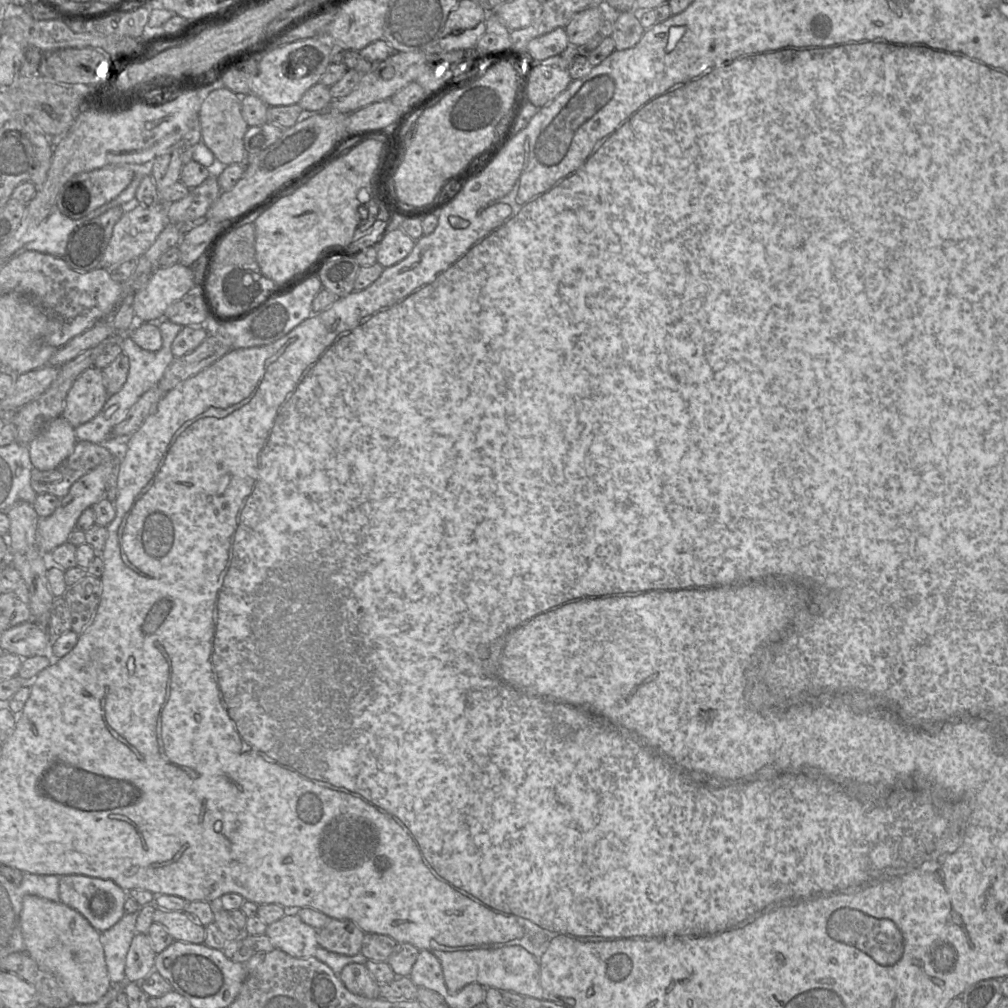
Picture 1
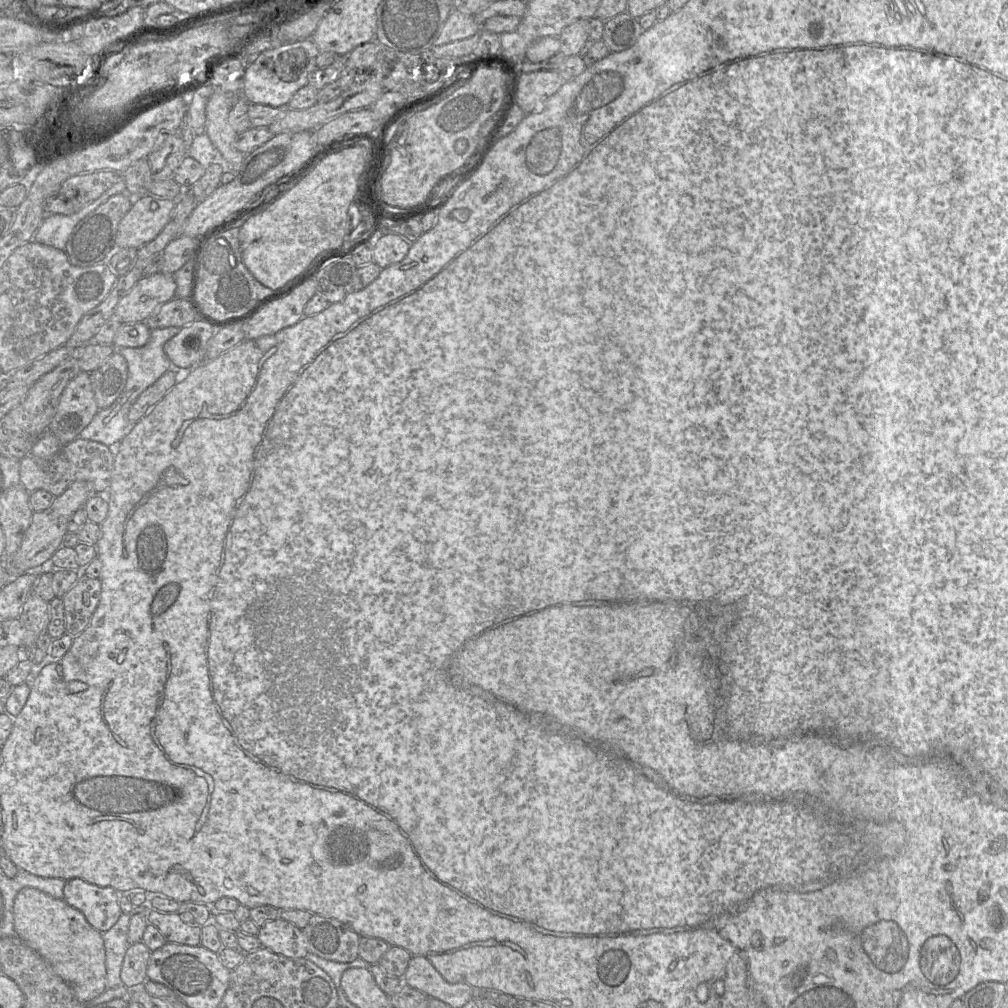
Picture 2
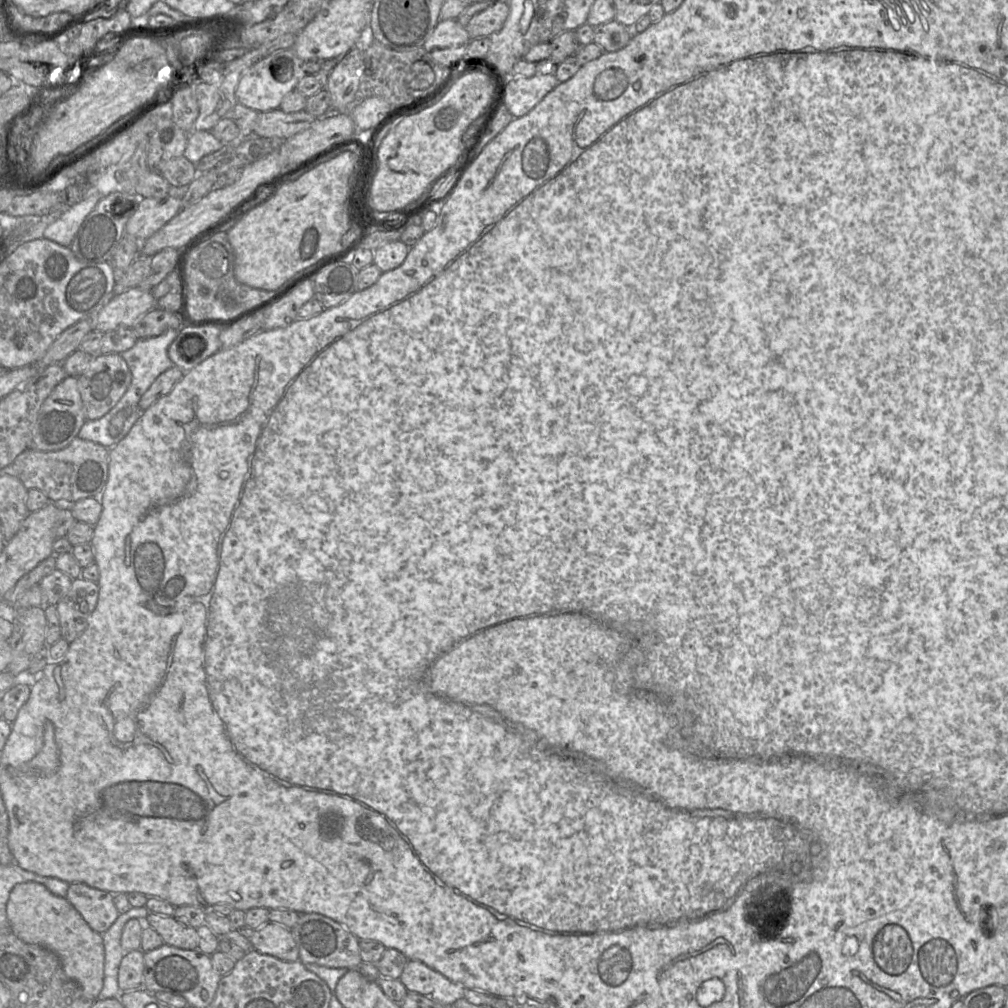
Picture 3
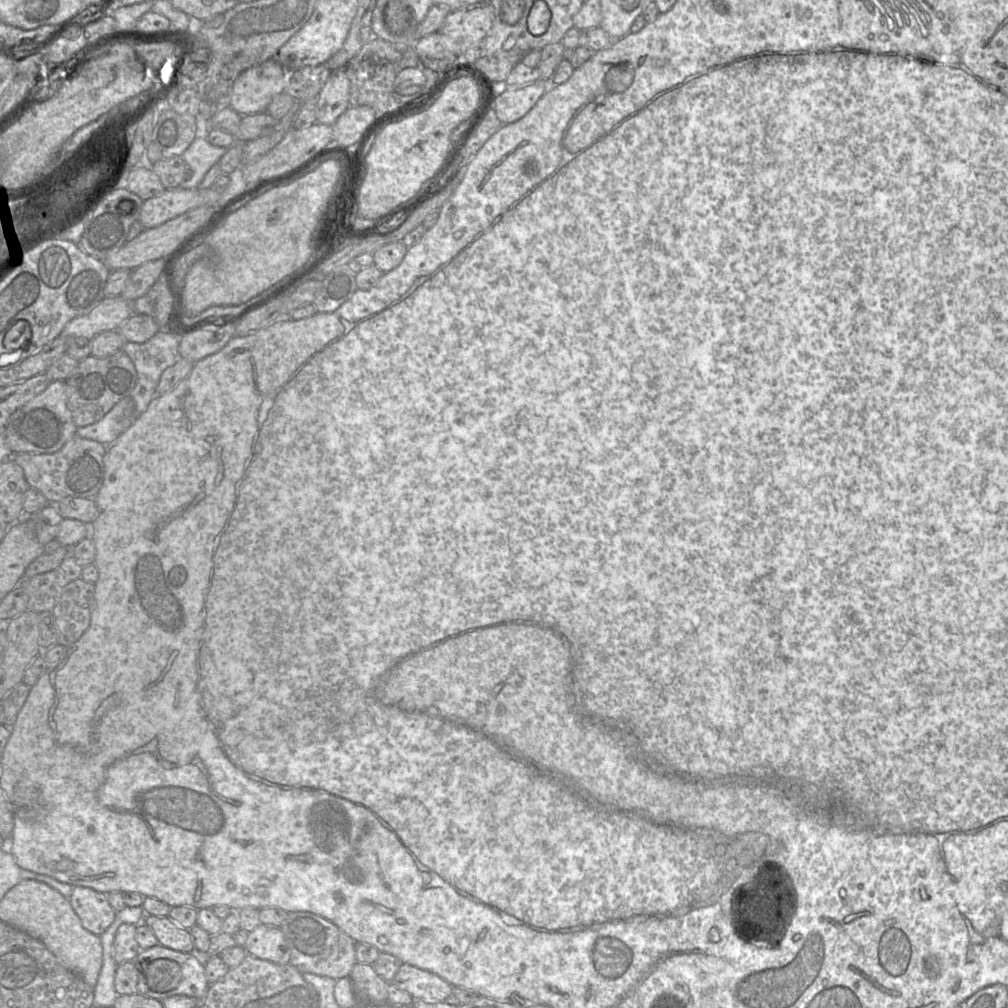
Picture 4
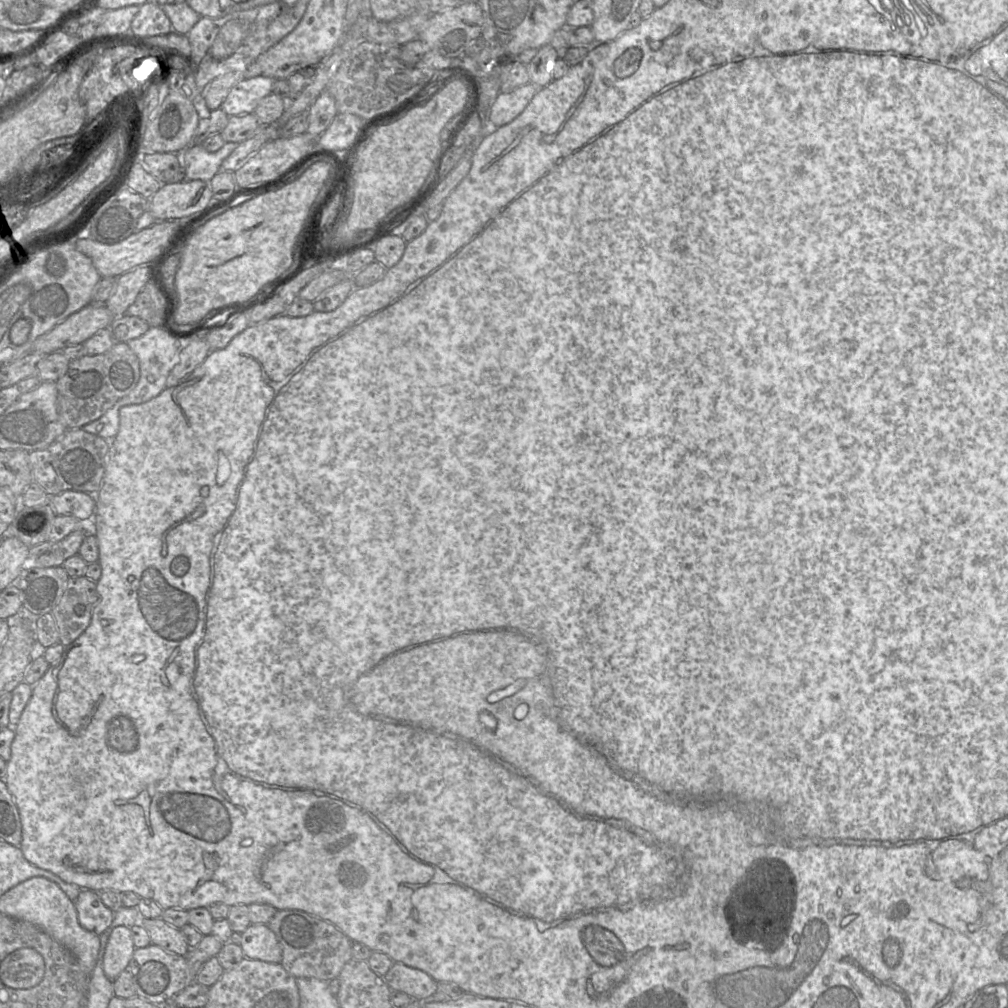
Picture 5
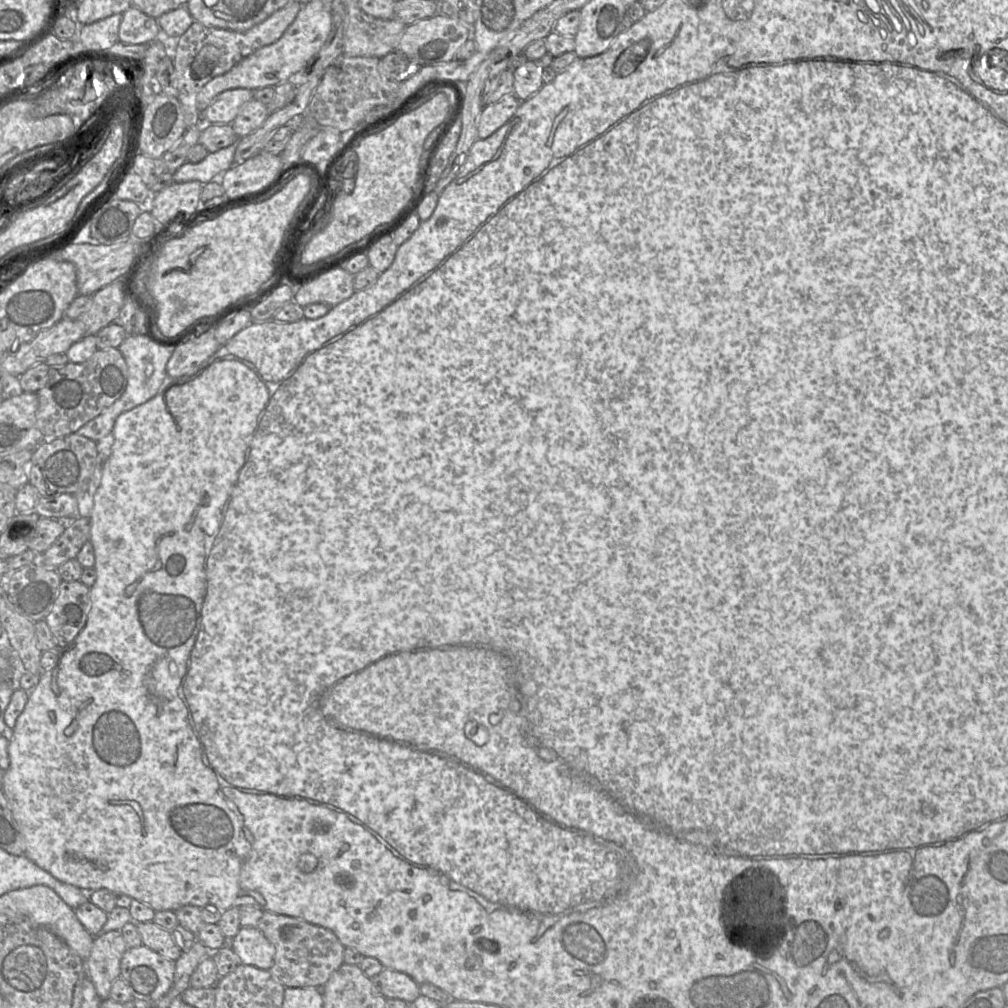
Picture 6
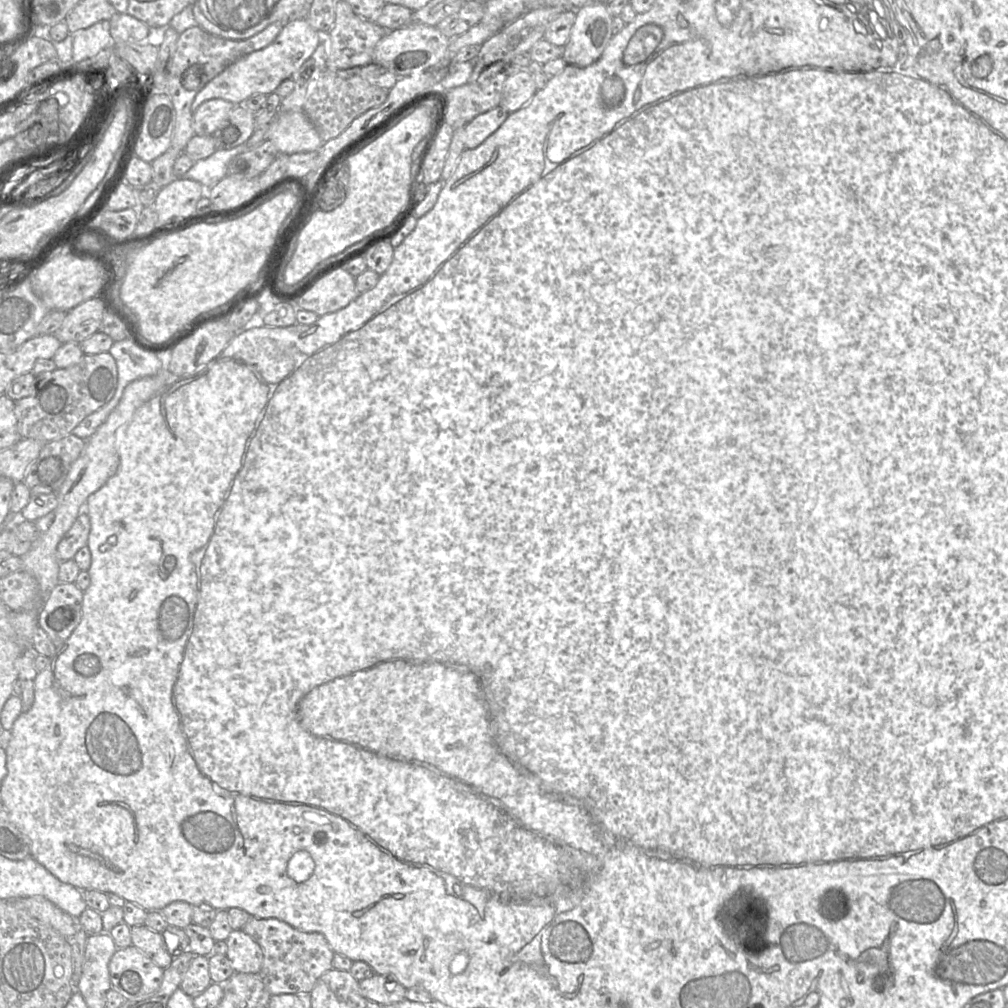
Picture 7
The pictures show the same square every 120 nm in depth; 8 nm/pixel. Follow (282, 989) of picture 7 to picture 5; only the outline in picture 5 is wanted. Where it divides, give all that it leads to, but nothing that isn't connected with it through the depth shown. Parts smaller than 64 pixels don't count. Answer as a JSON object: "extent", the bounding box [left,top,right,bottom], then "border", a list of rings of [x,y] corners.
{"extent":[267,910,354,981],"border":[[[277,910],[267,926],[276,935],[282,947],[282,967],[295,978],[314,978],[322,981],[336,979],[344,965],[352,959],[354,943],[332,923],[302,910]]]}

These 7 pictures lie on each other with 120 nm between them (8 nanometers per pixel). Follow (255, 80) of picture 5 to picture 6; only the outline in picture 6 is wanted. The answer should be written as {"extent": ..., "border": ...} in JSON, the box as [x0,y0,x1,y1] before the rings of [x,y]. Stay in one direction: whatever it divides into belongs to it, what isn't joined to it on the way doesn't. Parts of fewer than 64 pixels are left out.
{"extent":[201,88,253,124],"border":[[[235,88],[218,94],[208,107],[201,112],[206,124],[231,123],[242,104],[253,98],[253,90]]]}

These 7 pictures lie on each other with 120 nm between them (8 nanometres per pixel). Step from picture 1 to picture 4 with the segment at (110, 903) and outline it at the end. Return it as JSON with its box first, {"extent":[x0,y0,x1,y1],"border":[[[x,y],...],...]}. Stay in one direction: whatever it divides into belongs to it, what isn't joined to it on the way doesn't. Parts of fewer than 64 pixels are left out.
{"extent":[69,886,116,935],"border":[[[76,886],[69,901],[83,927],[95,935],[102,935],[115,919],[116,911],[105,893]]]}

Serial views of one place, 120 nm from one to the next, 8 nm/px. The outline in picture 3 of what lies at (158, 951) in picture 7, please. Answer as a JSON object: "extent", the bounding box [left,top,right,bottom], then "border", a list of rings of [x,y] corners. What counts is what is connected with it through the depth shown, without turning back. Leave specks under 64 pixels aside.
{"extent":[144,912,199,950],"border":[[[150,912],[144,923],[151,926],[168,945],[186,950],[198,949],[199,936],[197,930],[178,922],[174,916]]]}

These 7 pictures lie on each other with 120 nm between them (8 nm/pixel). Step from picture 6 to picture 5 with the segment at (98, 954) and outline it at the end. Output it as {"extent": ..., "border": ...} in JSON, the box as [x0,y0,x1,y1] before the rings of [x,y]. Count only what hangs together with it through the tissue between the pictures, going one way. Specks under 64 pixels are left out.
{"extent":[103,926,135,982],"border":[[[117,926],[113,929],[103,957],[103,970],[109,980],[114,982],[128,968],[135,949],[130,928]]]}

